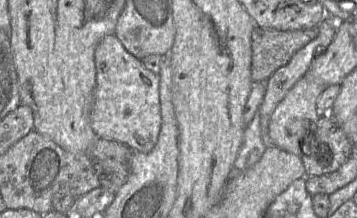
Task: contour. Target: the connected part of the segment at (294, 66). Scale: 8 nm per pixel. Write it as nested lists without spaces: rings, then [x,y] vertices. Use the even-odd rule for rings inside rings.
[[[326,16],[318,25],[318,36],[266,81],[266,92],[259,107],[261,133],[266,146],[271,146],[269,122],[274,110],[288,91],[306,75],[314,59],[329,47],[336,34],[336,23]]]

